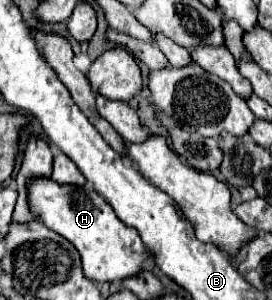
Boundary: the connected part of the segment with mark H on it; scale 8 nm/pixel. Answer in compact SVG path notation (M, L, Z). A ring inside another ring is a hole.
M37 176L27 184L29 196L29 210L41 220L49 230L69 238L71 244L77 248L83 264L83 274L93 282L113 282L123 280L129 276L139 274L147 264L153 266L151 258L147 256L139 232L135 228L125 226L113 208L101 198L97 192L89 190L87 186L71 186L71 184L57 184L51 178Z

